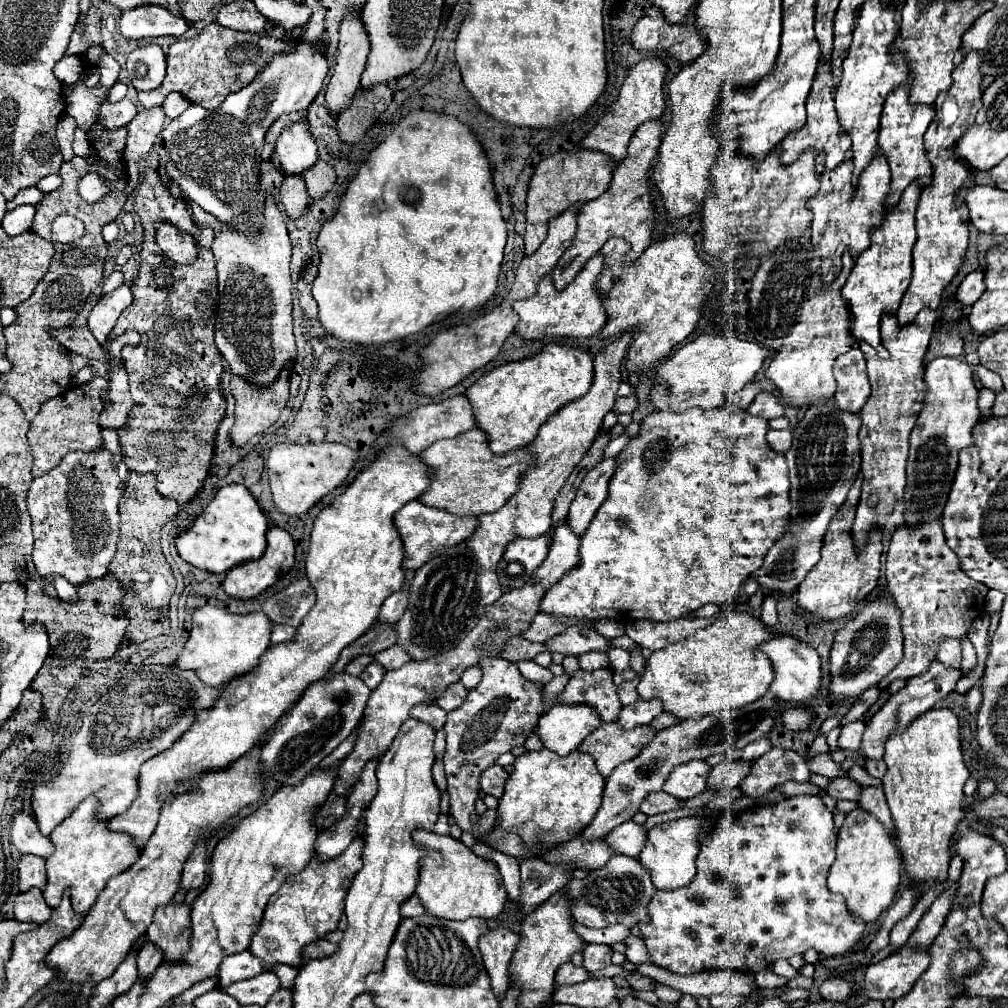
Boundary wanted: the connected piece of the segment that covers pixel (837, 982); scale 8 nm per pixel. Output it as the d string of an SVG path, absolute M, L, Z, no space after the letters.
M830 978L820 986L820 996L830 1002L842 1002L854 992L856 992L856 986L842 978Z

